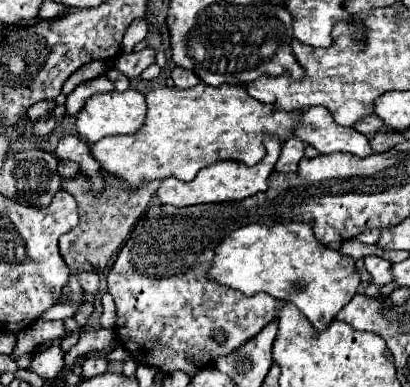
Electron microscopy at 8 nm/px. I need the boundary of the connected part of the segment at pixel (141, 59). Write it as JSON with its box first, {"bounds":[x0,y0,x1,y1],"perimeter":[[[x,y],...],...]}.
{"bounds":[118,48,154,78],"perimeter":[[[146,48],[142,52],[130,52],[130,54],[120,54],[118,56],[118,70],[128,76],[128,78],[136,78],[140,76],[140,72],[144,68],[148,68],[154,62],[154,50]]]}

